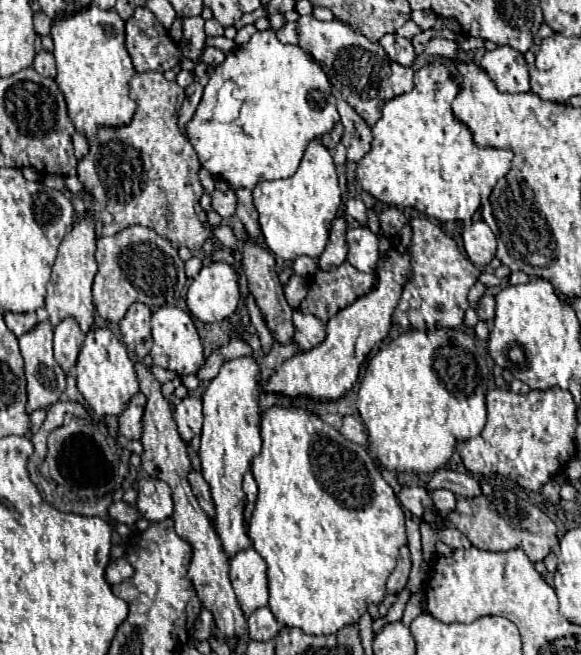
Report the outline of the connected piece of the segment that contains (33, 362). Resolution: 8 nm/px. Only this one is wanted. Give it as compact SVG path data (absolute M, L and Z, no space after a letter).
M48 320L38 322L30 332L24 332L18 342L20 342L20 354L24 358L26 364L26 380L28 380L28 406L26 412L34 412L38 408L48 408L50 404L60 400L60 394L66 388L66 380L64 380L64 372L58 366L58 362L54 360L52 354L52 334L54 328Z

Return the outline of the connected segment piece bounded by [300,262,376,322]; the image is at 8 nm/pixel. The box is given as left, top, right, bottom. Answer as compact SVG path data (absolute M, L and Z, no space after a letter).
M350 262L334 270L316 270L314 282L300 310L328 322L338 310L350 306L356 298L368 294L376 284L374 274L358 272Z

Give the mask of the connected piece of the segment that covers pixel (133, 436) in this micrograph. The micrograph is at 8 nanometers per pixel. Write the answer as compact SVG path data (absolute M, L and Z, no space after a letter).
M138 392L130 400L130 404L122 412L122 416L118 418L120 434L126 436L128 440L140 440L140 436L142 436L142 414L144 414L144 406L146 406L146 396L142 392Z

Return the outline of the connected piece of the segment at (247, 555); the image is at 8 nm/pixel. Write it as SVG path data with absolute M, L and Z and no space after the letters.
M254 548L242 550L230 560L230 582L246 616L262 606L268 606L266 562Z

